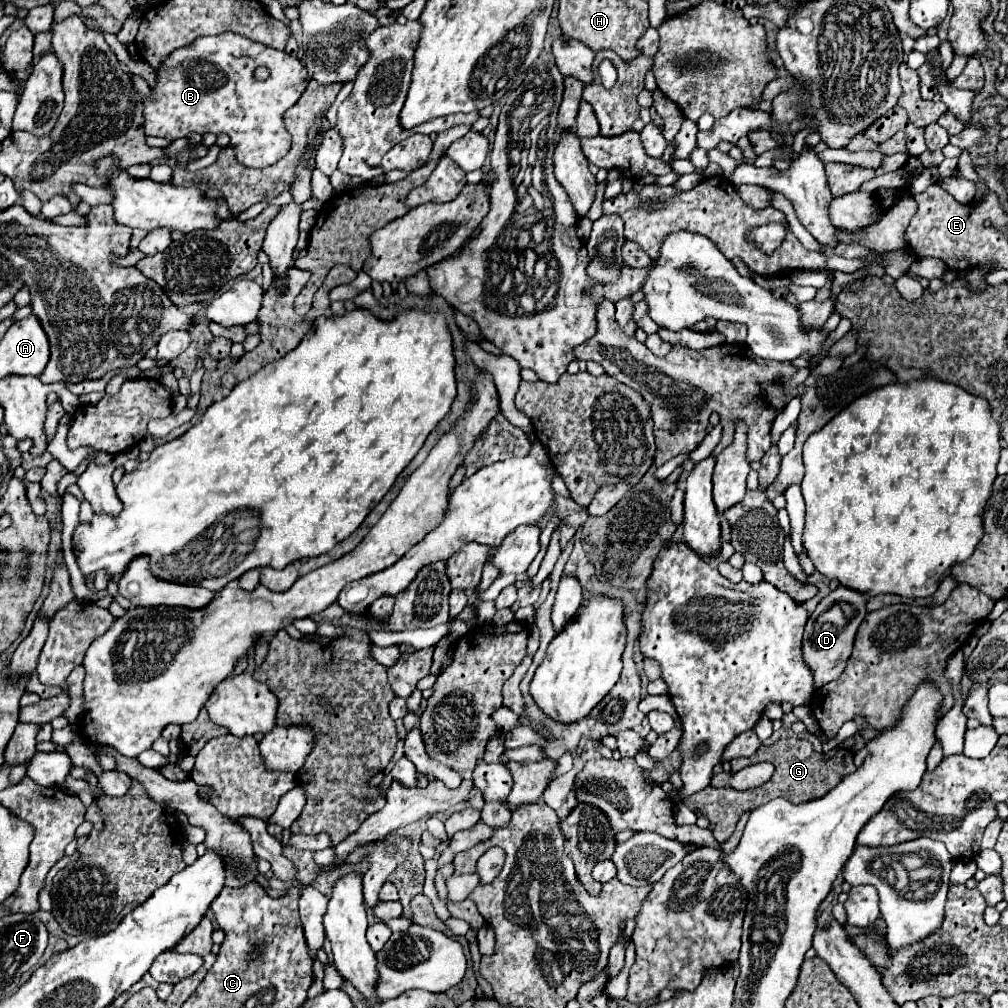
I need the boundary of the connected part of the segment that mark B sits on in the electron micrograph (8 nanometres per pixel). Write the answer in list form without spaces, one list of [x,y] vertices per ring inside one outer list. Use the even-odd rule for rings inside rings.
[[[223,32],[217,36],[201,36],[197,38],[197,42],[183,46],[181,50],[175,50],[173,54],[169,54],[169,58],[165,58],[165,66],[161,66],[161,70],[155,70],[155,74],[157,84],[155,88],[151,88],[151,94],[143,98],[143,118],[147,136],[177,140],[191,132],[225,132],[231,138],[229,146],[235,148],[239,162],[251,168],[269,166],[287,154],[291,146],[291,136],[283,124],[283,112],[299,100],[299,96],[305,92],[309,84],[309,74],[297,58],[285,54],[283,50],[273,50],[265,44],[257,44],[241,34]],[[257,66],[269,68],[271,74],[267,80],[257,82],[253,78],[253,70]]]

